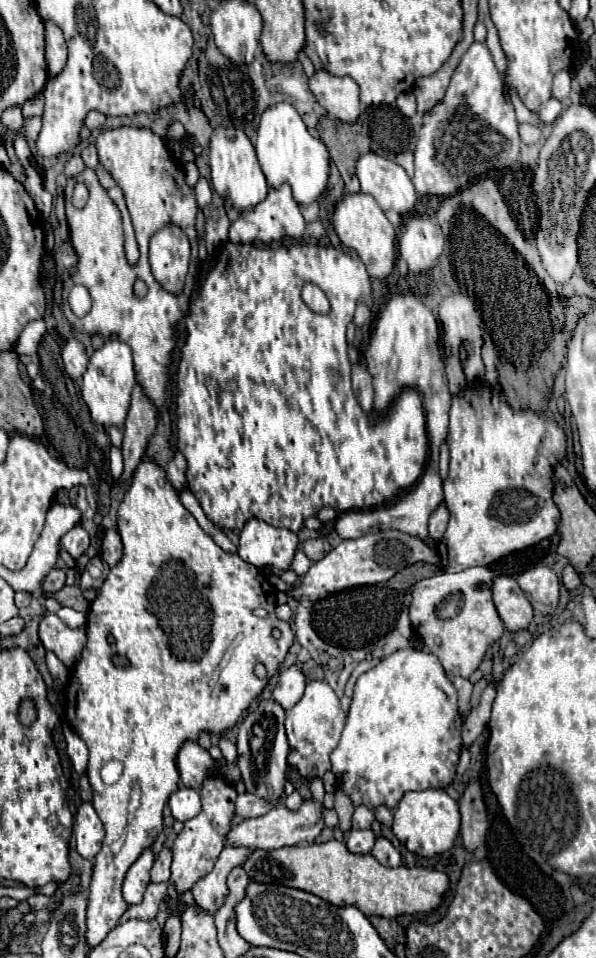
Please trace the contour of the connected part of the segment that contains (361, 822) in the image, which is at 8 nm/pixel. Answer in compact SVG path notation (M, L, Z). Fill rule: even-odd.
M360 805L360 807L354 809L354 815L352 815L352 829L366 829L366 827L372 825L372 821L374 821L374 813L372 813L368 807Z

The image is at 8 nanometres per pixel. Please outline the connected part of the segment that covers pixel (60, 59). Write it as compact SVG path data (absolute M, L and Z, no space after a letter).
M46 21L46 51L45 58L47 70L50 75L56 75L64 69L66 65L66 43L60 27L56 23Z

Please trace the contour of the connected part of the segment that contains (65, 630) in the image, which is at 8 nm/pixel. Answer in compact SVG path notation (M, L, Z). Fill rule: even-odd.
M46 613L42 617L38 635L40 635L42 645L48 651L54 651L66 667L72 667L76 663L76 659L80 657L80 651L84 649L84 643L86 643L84 629L70 629L54 613Z

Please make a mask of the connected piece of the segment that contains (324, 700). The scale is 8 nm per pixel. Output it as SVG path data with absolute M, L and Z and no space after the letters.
M308 681L302 699L286 711L286 735L290 743L288 763L298 769L306 779L322 777L330 769L330 753L340 741L346 715L340 709L340 701L326 681Z

